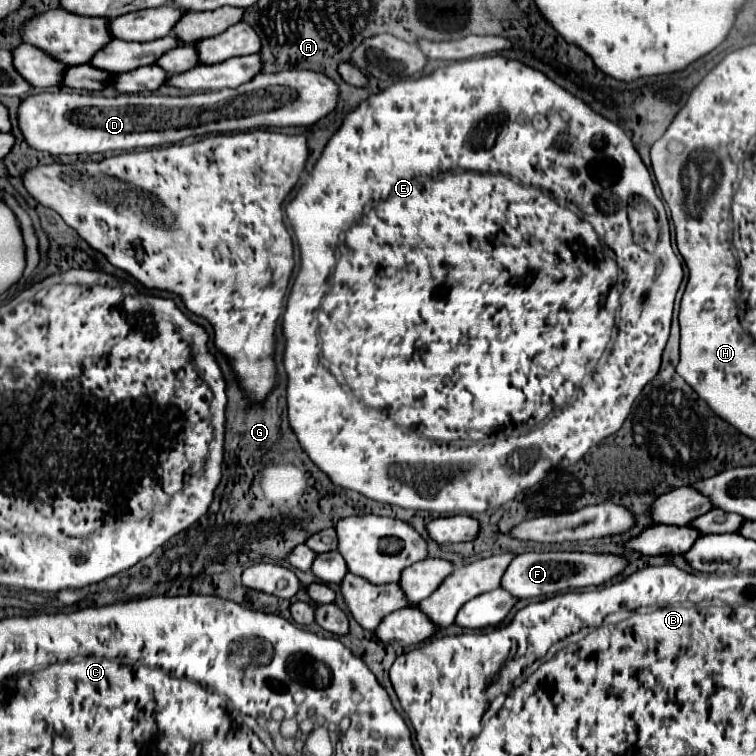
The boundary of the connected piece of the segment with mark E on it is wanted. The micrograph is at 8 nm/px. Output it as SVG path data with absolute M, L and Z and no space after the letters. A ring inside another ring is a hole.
M495 54L495 56L483 56L483 58L469 58L469 60L461 60L461 62L453 62L453 64L449 64L449 66L443 66L443 68L439 68L439 70L435 70L435 72L433 72L433 74L429 74L429 76L423 76L423 78L417 78L417 80L401 80L401 82L397 82L397 84L393 84L393 86L391 86L391 88L387 88L387 90L385 90L385 92L381 92L381 94L375 94L375 96L371 96L371 98L369 98L369 100L365 100L365 102L361 102L361 104L359 104L359 108L357 108L357 110L353 110L353 112L349 112L349 114L347 114L347 116L345 116L345 120L343 120L343 126L341 126L341 128L339 128L339 130L337 130L337 132L335 132L335 136L333 136L333 138L331 138L331 140L329 140L329 142L327 142L327 146L325 146L325 150L323 150L323 156L321 156L321 158L319 158L319 160L317 160L317 164L315 164L315 166L313 166L313 170L311 170L311 172L309 172L309 176L307 176L307 180L305 180L305 184L303 184L303 186L301 186L301 190L299 190L299 194L297 194L297 196L295 196L295 200L293 200L293 202L291 202L291 204L289 204L289 206L287 206L287 216L289 216L289 220L291 220L291 224L293 224L293 230L295 230L295 236L299 236L299 248L301 248L301 272L299 272L299 276L297 276L297 280L295 280L295 284L293 284L293 290L291 290L291 296L289 296L289 300L287 300L287 310L285 310L285 314L283 314L283 334L285 334L285 338L287 338L287 344L285 344L285 356L283 356L283 360L285 360L285 370L287 370L287 374L289 374L289 386L287 386L287 402L289 402L289 424L291 424L291 428L293 428L293 430L295 430L295 434L297 434L297 440L299 440L299 444L301 444L301 448L303 448L303 450L305 450L305 452L307 452L307 454L309 454L309 458L311 458L311 460L313 460L313 462L315 462L315 464L317 464L317 466L319 466L319 468L321 468L321 470L323 470L323 472L325 472L325 474L327 474L327 476L329 476L329 478L331 478L331 480L333 480L333 484L337 484L337 486L343 486L343 488L349 488L349 490L355 490L355 492L361 492L361 494L363 494L363 496L367 496L367 498L371 498L371 500L379 500L379 502L387 502L387 504L397 504L397 506L401 506L401 508L413 508L413 510L433 510L433 512L449 512L449 514L475 514L475 512L485 512L485 510L487 510L487 508L497 508L497 506L503 506L503 504L505 504L505 502L507 502L507 500L513 500L513 498L515 498L515 496L517 496L517 494L519 494L519 492L521 492L521 490L525 490L525 488L529 488L529 486L533 486L533 484L537 484L537 482L539 482L539 480L543 480L543 478L545 478L545 474L547 474L547 472L549 472L549 470L551 470L551 468L553 468L553 466L571 466L571 464L575 464L575 462L579 462L579 460L581 460L581 458L583 458L583 456L585 456L585 454L587 454L587 452L589 452L589 448L591 448L591 446L595 446L595 444L597 444L597 442L601 442L601 440L603 440L603 438L607 438L607 436L611 436L611 434L613 434L613 432L617 432L617 430L619 430L619 428L621 428L621 424L623 424L623 422L625 422L625 418L627 418L627 414L629 414L629 412L631 412L631 406L633 406L633 402L635 402L635 398L637 398L637 396L639 396L639 394L641 394L641 390L643 390L643 386L645 386L645 384L647 384L647 382L649 382L649 380L653 380L653 378L655 378L655 374L657 374L657 372L659 372L659 364L661 364L661 352L663 352L663 348L665 348L665 344L667 344L667 338L669 338L669 326L671 326L671 314L673 314L673 300L675 300L675 294L677 294L677 288L679 288L679 284L681 284L681 280L683 280L683 266L681 266L681 262L679 262L679 258L677 258L677 256L675 256L675 252L673 252L673 248L671 248L671 240L669 240L669 222L667 222L667 216L665 216L665 208L663 208L663 202L661 202L661 200L659 200L659 198L657 198L657 194L655 194L655 188L653 188L653 182L651 182L651 176L649 176L649 172L647 172L647 168L645 168L645 164L643 164L643 160L641 160L641 158L639 158L639 154L637 154L637 150L635 150L635 148L633 148L633 142L631 142L631 138L629 138L629 136L627 136L627 134L625 134L625 132L623 132L623 130L621 130L621 128L619 128L619 126L617 126L617 124L613 124L613 122L609 122L609 120L607 120L607 118L603 118L603 116L599 116L599 114L597 114L597 112L593 112L593 110L591 110L591 108L589 108L589 106L587 106L587 104L585 104L585 102L581 102L581 100L579 100L579 98L575 98L575 96L573 96L573 94L569 94L569 92L567 92L567 90L563 90L563 88L561 88L561 86L557 86L557 84L555 84L555 82L551 82L551 80L549 80L549 78L547 78L547 76L545 76L545 74L543 74L543 72L539 72L539 70L535 70L535 68L529 68L529 66L525 66L525 64L521 64L521 62L519 62L519 60L507 60L507 58L503 58L503 56L497 56L497 54ZM539 112L545 112L545 116L547 116L547 120L549 120L549 128L547 128L547 130L545 130L545 132L537 132L537 130L535 130L535 128L533 128L533 124L531 124L531 118L533 118L533 116L535 116L535 114L539 114ZM567 204L573 204L573 208L577 208L577 212L581 212L581 216L589 216L589 212L601 212L601 216L605 216L605 240L609 240L609 248L613 248L613 256L617 256L617 268L621 268L621 280L617 280L617 274L607 274L607 258L605 258L605 254L603 254L603 250L601 250L601 246L599 246L599 242L597 242L597 236L595 236L595 230L593 230L593 228L591 228L591 224L589 224L589 222L585 222L585 220L581 220L581 218L579 218L579 216L577 216L577 214L575 214L575 212L573 212L573 210L571 210L571 208L569 208L569 206L567 206ZM389 270L393 270L393 274L391 274L391 276L389 276L389 274L387 274L387 272L389 272ZM615 282L619 282L619 284L621 284L621 308L619 308L619 290L617 290L617 288L615 288L615 286L613 286L613 284L615 284ZM617 308L619 308L619 324L617 324L617 336L615 336L615 346L613 346L613 350L611 350L611 354L609 354L609 360L607 360L607 362L605 362L605 364L603 364L603 366L599 366L599 368L597 368L597 364L599 364L599 358L601 358L601 356L603 356L603 352L605 352L605 348L607 348L607 344L609 344L609 340L611 340L611 332L613 332L613 328L615 328L615 314L617 314ZM585 376L591 376L591 378L589 378L589 380L587 380L587 382L585 382L585 384L583 384L583 378L585 378ZM497 436L501 436L501 438L503 438L503 440L507 440L507 446L495 446L495 444L493 444L493 442L495 442L495 438L497 438ZM455 440L459 440L459 442L471 442L471 444L473 444L473 446L457 446L457 444L453 444L453 442L455 442Z

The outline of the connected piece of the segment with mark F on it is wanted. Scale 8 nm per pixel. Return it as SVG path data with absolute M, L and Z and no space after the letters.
M525 552L519 554L503 574L503 588L515 598L537 598L575 588L601 586L619 576L629 560L617 554L587 554L587 552Z

